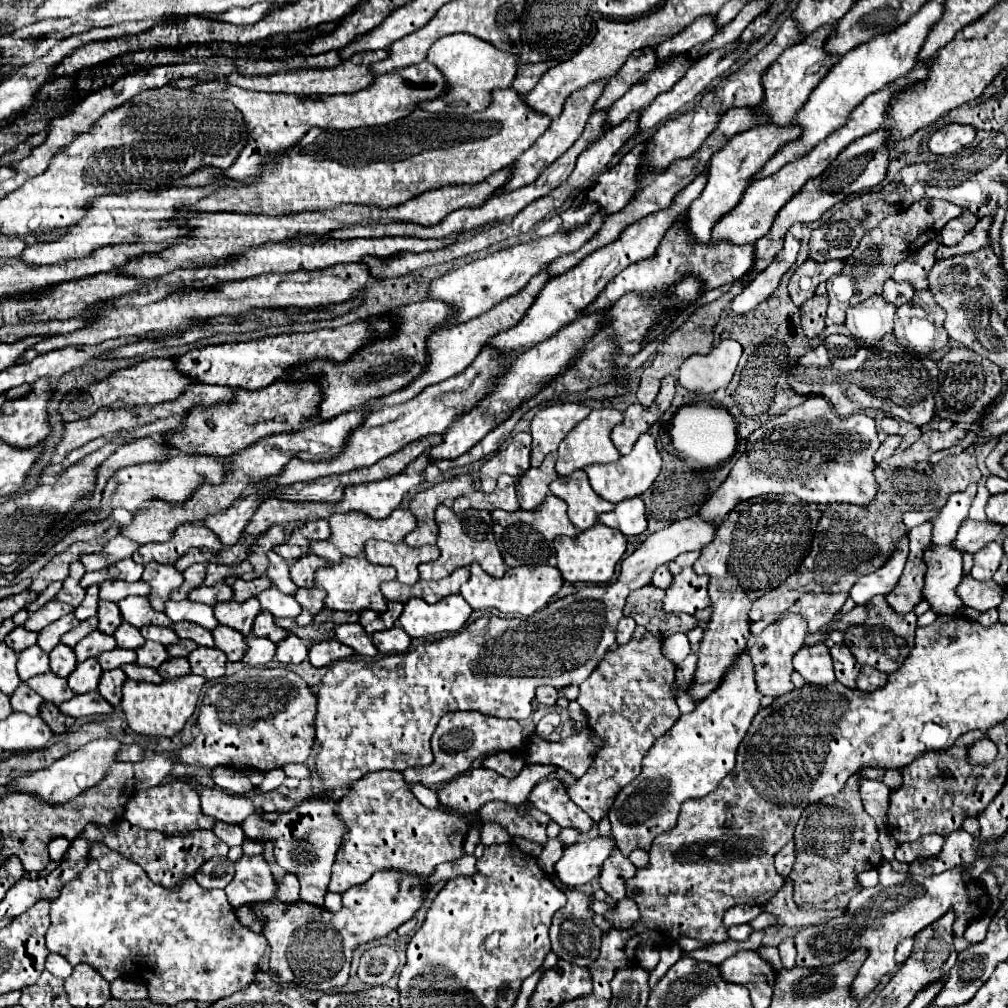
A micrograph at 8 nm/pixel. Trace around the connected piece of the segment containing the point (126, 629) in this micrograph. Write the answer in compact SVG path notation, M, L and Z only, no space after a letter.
M123 622L117 630L115 630L115 640L117 640L117 646L119 648L129 648L129 650L135 650L137 646L143 646L145 644L145 638L141 636L141 632L135 628L135 626L131 626L131 624L127 624L127 622Z

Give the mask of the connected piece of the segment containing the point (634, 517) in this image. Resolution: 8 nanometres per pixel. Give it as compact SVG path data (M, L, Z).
M627 498L627 502L619 502L615 510L599 516L599 522L621 530L625 536L637 536L647 528L645 504L641 498Z

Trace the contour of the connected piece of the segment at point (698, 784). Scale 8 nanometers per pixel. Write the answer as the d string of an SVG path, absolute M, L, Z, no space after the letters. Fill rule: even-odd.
M743 650L717 690L703 698L693 712L683 714L667 734L655 740L647 758L643 758L639 778L617 794L609 810L611 834L623 856L629 856L635 848L649 850L655 836L675 826L685 800L707 796L735 768L737 748L753 716L761 710L761 698L763 694L759 694L755 686L755 666L751 666L749 650Z

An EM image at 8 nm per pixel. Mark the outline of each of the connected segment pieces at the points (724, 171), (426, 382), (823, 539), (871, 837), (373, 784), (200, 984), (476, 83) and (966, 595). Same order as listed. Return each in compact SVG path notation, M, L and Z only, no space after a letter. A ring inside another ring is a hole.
M765 124L765 126L755 126L751 130L745 130L741 134L735 134L719 152L715 152L709 162L707 184L701 196L693 200L687 212L683 214L687 222L687 232L691 234L691 238L695 238L695 242L709 242L713 224L739 204L745 188L749 186L749 178L763 168L763 164L775 154L775 150L781 148L781 144L795 140L795 138L799 138L797 126L779 128L779 126Z
M541 272L541 274L537 274L535 278L531 278L531 282L529 282L519 294L515 294L515 298L507 298L507 302L499 302L499 306L493 306L487 314L481 314L479 318L471 318L471 320L467 320L467 322L463 322L463 324L459 324L459 326L453 326L453 328L439 328L437 334L433 332L433 334L427 338L427 364L423 366L423 372L421 372L411 384L407 384L405 388L397 390L397 392L393 392L393 394L389 394L389 396L383 396L383 398L375 400L373 404L375 404L377 408L403 404L403 402L415 398L415 394L423 392L423 388L427 388L427 386L431 386L431 384L437 384L437 382L443 382L443 380L447 380L447 378L451 378L451 376L463 372L463 370L475 360L475 354L479 354L479 350L483 350L485 342L487 342L491 336L503 332L503 330L507 330L507 328L513 328L513 326L525 316L527 308L533 304L535 296L539 294L539 290L545 286L547 280L549 280L547 272Z
M953 424L947 432L939 432L939 430L923 432L921 438L913 442L909 448L905 448L903 452L895 452L891 458L877 464L875 478L879 482L879 492L869 506L863 508L863 506L853 506L853 504L829 504L817 524L813 548L803 560L803 566L799 566L799 570L795 570L781 586L769 590L767 594L763 594L761 598L753 602L749 610L751 622L757 622L765 614L771 614L771 612L785 612L789 606L793 606L801 598L803 592L849 592L849 588L863 574L871 574L879 566L883 566L885 560L895 550L897 538L907 534L907 528L901 522L903 512L943 508L949 494L961 490L967 484L979 482L981 470L977 466L973 446L963 450L957 456L945 458L939 464L929 464L925 460L943 448L955 446L966 433L967 431L959 428L957 424ZM959 474L961 474L961 482L959 482ZM967 474L969 474L969 480L965 480ZM921 482L927 482L927 494L925 494L925 484L923 484L923 496L921 496Z
M853 774L837 796L827 796L817 804L809 804L795 828L795 864L789 878L795 882L795 904L817 906L829 898L859 888L857 876L881 864L881 848L877 826L863 810L859 798L859 782L863 774Z
M525 762L523 770L515 776L515 778L505 778L493 770L485 770L485 768L477 768L477 770L469 770L459 774L459 778L453 778L451 782L443 784L441 788L441 806L439 808L425 808L407 788L407 784L403 782L403 774L401 772L393 772L393 770L379 770L379 772L371 772L367 776L363 776L361 780L357 780L353 784L353 788L349 790L347 796L341 798L337 814L339 818L347 824L347 834L343 836L343 844L337 850L337 858L333 864L333 874L331 874L331 892L343 894L347 888L355 886L355 884L363 884L367 882L375 872L383 870L383 868L397 868L403 872L415 872L415 874L431 874L431 870L435 870L435 866L443 864L443 862L453 862L457 858L461 858L465 854L463 850L463 842L467 838L467 832L471 828L471 818L477 814L477 810L487 804L489 800L503 800L509 806L519 806L521 802L525 802L529 798L529 792L533 790L535 782L543 780L547 774L551 774L555 770L553 764L529 764Z
M97 842L89 852L87 868L79 878L67 882L61 896L51 902L47 948L65 956L71 966L81 962L93 966L109 982L119 976L135 978L137 974L149 984L149 998L153 1002L173 1006L183 1000L217 1002L249 986L257 976L267 938L235 918L235 910L223 890L203 890L193 878L175 890L163 890L147 878L141 866L109 850L103 842Z
M451 34L447 38L439 38L429 48L427 60L439 68L439 72L447 78L447 94L441 94L433 102L419 102L421 110L427 112L453 112L453 114L473 114L485 110L491 102L489 92L495 88L509 88L513 80L503 78L503 72L513 72L517 68L519 56L507 54L491 46L489 42L469 36L469 34Z
M965 576L957 594L965 606L971 606L971 608L985 612L989 608L999 606L999 602L1003 598L1003 588L995 580L979 582L979 580L973 580L971 576Z

